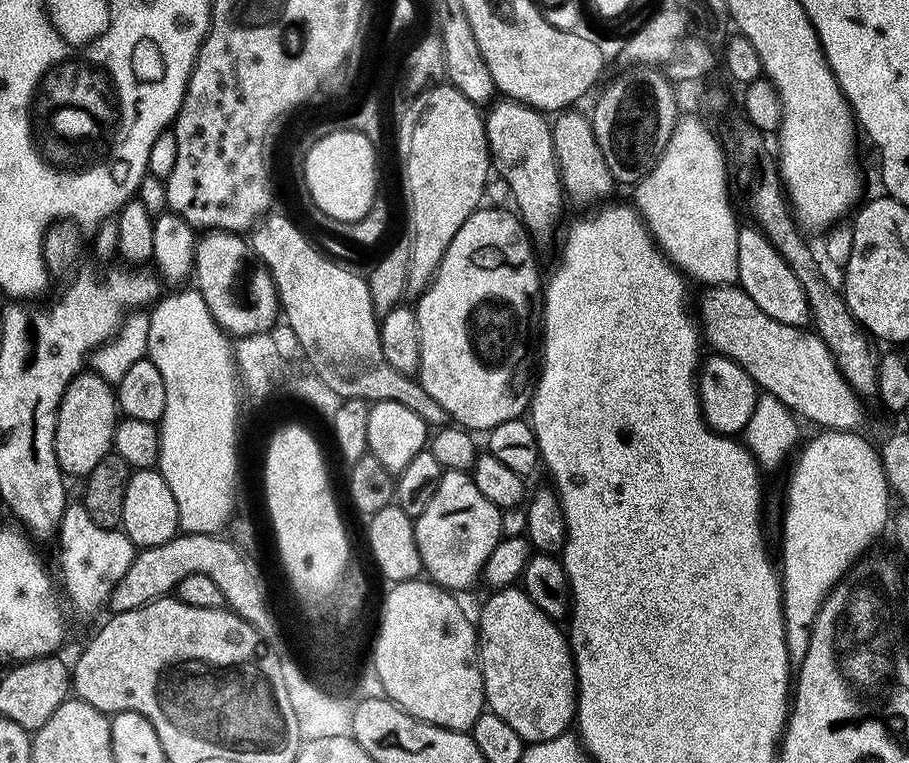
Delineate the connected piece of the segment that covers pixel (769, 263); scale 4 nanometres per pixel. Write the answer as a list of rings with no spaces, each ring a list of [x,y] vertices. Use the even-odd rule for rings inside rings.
[[[756,226],[741,227],[738,231],[738,284],[762,310],[766,310],[766,314],[770,314],[770,318],[795,328],[809,323],[807,295],[798,278],[794,278],[790,266]]]

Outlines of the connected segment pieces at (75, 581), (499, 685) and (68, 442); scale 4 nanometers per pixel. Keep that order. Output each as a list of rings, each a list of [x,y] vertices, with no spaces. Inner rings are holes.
[[[69,503],[64,521],[60,524],[58,543],[60,542],[60,568],[64,571],[64,584],[68,587],[68,596],[73,600],[75,611],[81,608],[92,608],[88,600],[99,600],[107,605],[108,596],[118,578],[130,570],[130,562],[134,559],[137,549],[132,539],[122,530],[103,528],[84,508],[83,503]]]
[[[519,586],[502,588],[491,595],[478,619],[478,659],[484,673],[487,707],[498,714],[498,718],[510,722],[528,744],[541,744],[543,740],[565,735],[576,715],[576,664],[572,661],[572,645],[568,643],[565,629],[534,606]]]
[[[81,370],[66,386],[56,415],[56,460],[60,464],[61,472],[69,477],[88,477],[94,470],[94,466],[98,466],[98,462],[102,462],[102,458],[106,458],[113,451],[112,439],[116,433],[117,423],[118,405],[113,385],[93,370]]]

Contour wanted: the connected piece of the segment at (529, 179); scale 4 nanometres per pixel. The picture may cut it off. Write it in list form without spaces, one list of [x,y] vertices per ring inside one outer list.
[[[500,98],[487,109],[484,129],[488,131],[488,151],[496,156],[520,156],[508,168],[508,184],[512,187],[512,200],[528,235],[533,241],[548,240],[556,232],[556,219],[560,216],[564,187],[560,185],[560,168],[556,164],[556,151],[552,141],[552,125],[541,109],[521,104],[511,98]]]

